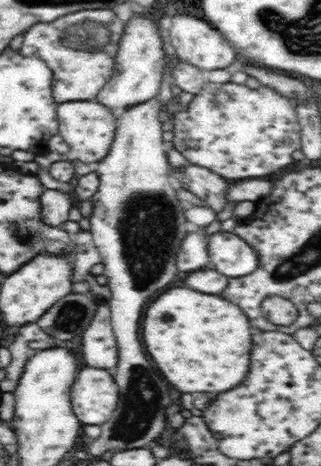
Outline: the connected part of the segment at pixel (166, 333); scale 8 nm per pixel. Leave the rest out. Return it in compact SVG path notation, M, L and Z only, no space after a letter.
M188 288L162 294L144 316L144 346L164 376L184 394L222 394L238 388L250 370L252 326L244 311L228 300Z

